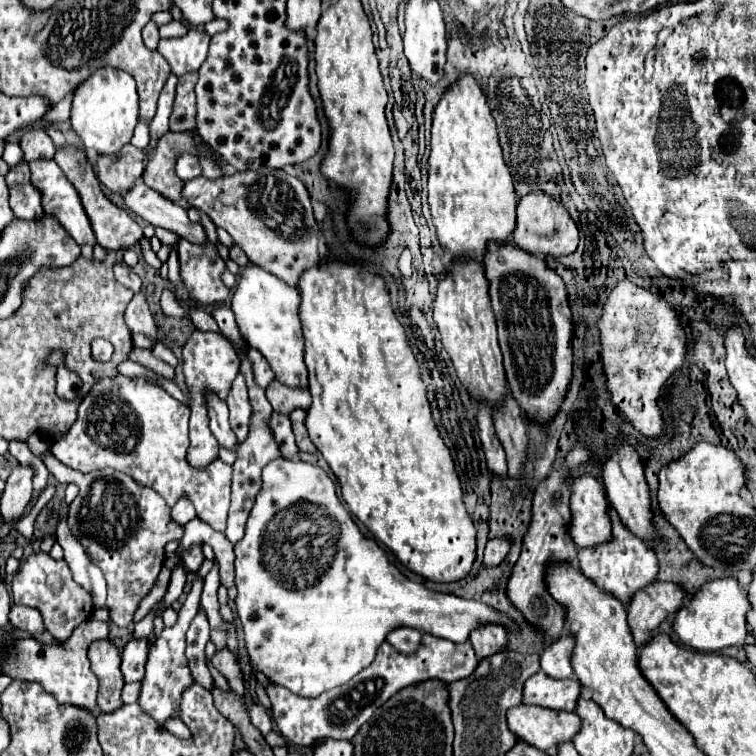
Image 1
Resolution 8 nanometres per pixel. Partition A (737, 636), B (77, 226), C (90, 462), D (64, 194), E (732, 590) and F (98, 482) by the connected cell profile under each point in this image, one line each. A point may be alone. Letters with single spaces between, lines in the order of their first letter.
A E
B D
C
F

